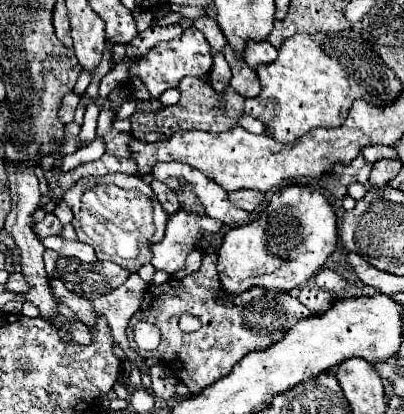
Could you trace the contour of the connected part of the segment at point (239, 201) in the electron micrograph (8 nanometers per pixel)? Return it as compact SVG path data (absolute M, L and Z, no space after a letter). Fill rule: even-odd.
M240 189L234 193L228 193L228 199L230 199L230 203L234 203L236 207L240 207L244 211L254 211L262 203L264 193L254 191L254 189Z

